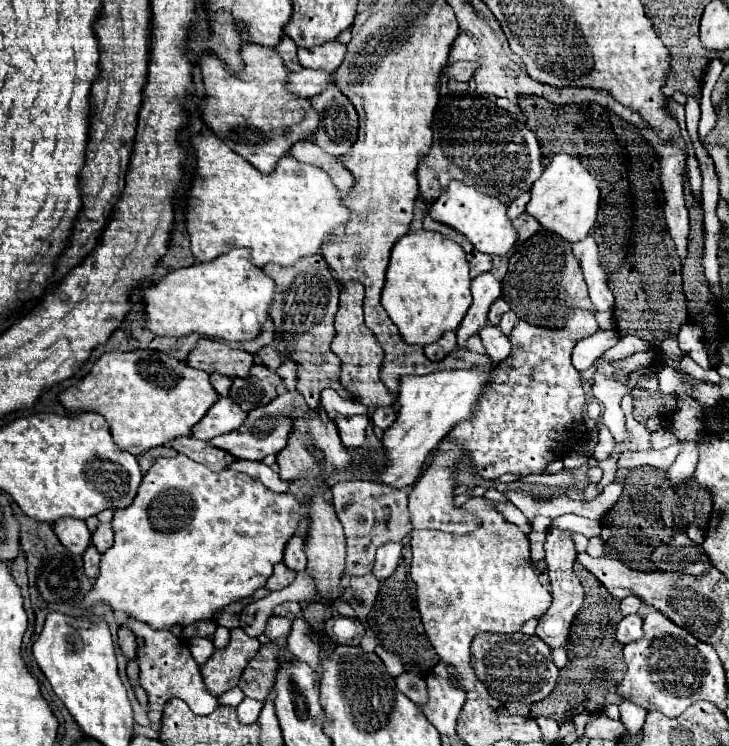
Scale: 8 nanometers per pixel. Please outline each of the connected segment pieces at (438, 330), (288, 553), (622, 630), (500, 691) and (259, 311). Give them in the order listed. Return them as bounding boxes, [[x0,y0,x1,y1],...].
[[382,229,472,345],[284,535,308,571],[616,615,642,645],[472,633,558,703],[144,249,276,341]]

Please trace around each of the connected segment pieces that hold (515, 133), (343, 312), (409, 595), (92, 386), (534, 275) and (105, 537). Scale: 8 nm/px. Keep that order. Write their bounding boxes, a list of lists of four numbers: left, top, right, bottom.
[[418,93,542,205],[332,283,394,411],[368,545,440,675],[60,349,218,455],[502,229,594,327],[92,523,114,553]]

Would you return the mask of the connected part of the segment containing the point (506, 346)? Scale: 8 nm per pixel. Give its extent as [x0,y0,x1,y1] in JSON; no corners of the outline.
[478,325,510,363]

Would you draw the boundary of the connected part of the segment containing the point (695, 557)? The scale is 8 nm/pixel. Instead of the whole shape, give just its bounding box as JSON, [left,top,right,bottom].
[652,533,712,575]

